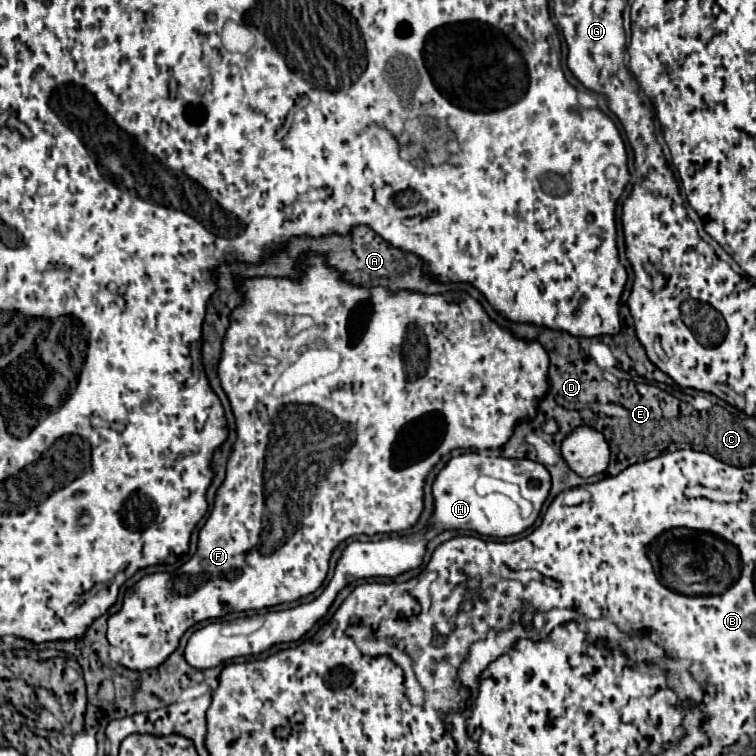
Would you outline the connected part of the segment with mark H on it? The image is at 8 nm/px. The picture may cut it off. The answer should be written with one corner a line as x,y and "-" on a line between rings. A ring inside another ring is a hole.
485,452
461,454
461,456
451,458
433,482
435,514
431,518
429,530
435,530
435,532
473,530
473,532
479,532
483,536
493,536
493,538
517,536
537,520
537,516
543,508
543,502
549,496
549,490
551,490
549,470
539,462
489,456
-
479,476
491,476
491,478
499,478
499,480
517,484
519,494
521,494
521,506
503,492
491,492
485,496
477,494
475,484
477,484

